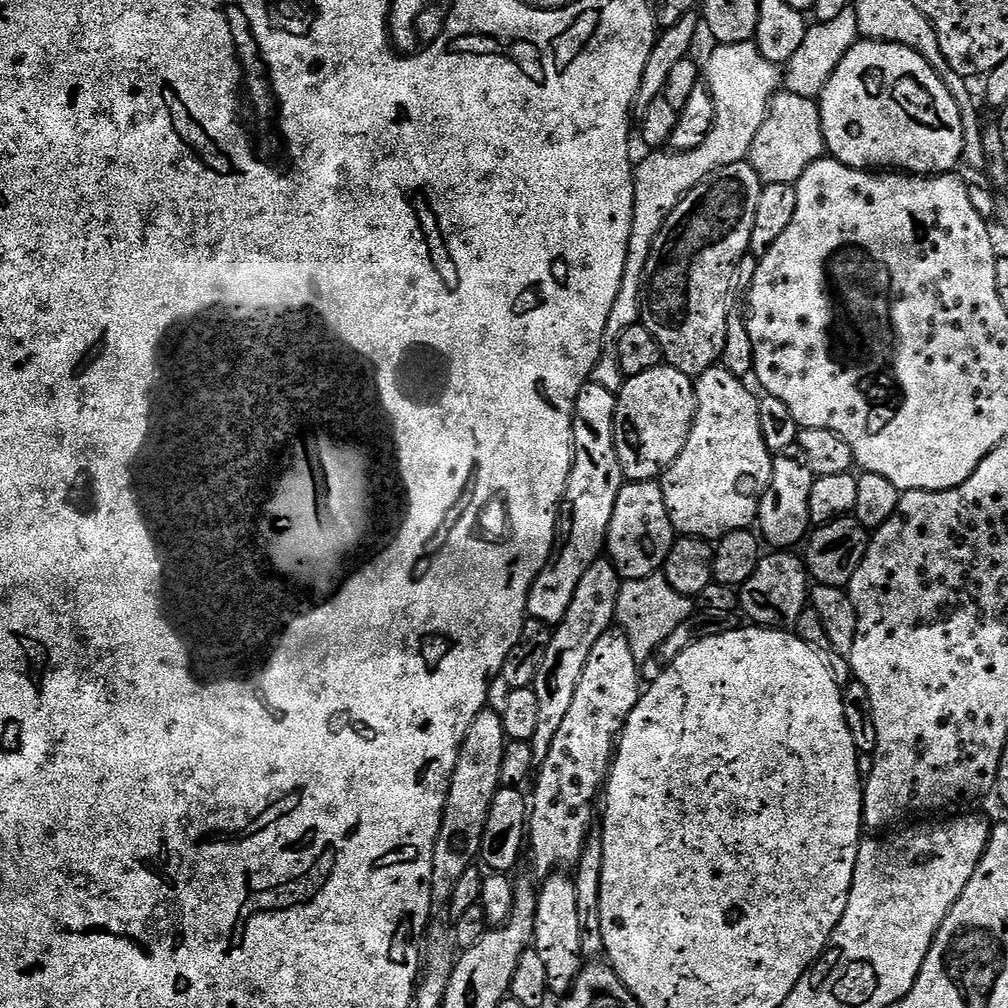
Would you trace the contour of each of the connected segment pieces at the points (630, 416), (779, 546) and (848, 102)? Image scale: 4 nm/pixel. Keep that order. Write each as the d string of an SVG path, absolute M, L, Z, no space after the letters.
M662 362L656 368L627 377L616 393L614 410L614 446L625 481L656 480L663 476L664 471L678 458L678 454L682 454L682 446L686 446L686 438L690 434L695 417L696 386L693 377L682 374L682 370Z
M791 444L786 454L780 454L772 461L772 477L768 488L760 499L758 532L765 545L776 550L792 550L796 543L809 535L812 519L810 518L810 490L814 477L799 444Z
M857 40L818 97L824 146L831 159L865 170L903 170L917 176L951 173L964 155L964 123L959 99L936 71L937 65L905 44Z

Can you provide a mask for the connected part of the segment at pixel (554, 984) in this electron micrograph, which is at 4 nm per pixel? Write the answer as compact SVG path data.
M571 875L550 876L538 888L538 910L534 922L532 947L546 962L548 987L553 993L565 993L575 982L582 967L582 930L578 930L578 890Z

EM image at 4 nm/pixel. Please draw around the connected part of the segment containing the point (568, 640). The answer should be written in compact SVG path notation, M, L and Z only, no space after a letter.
M601 558L596 560L591 566L590 570L586 570L586 574L582 574L582 582L578 582L578 590L574 590L574 602L570 602L570 610L566 610L566 618L562 618L562 622L555 625L552 637L550 638L550 646L546 646L546 658L542 658L542 666L538 666L538 674L532 683L534 694L538 694L538 727L534 734L534 738L530 741L532 749L534 750L534 758L537 762L546 759L550 754L550 746L554 746L554 738L558 735L558 730L562 726L562 722L566 718L566 713L570 711L570 705L574 703L574 690L578 690L578 682L582 678L582 670L586 670L586 658L590 658L590 650L594 650L594 642L598 642L598 638L602 638L602 634L609 631L613 627L614 617L616 615L616 603L618 602L618 594L621 586L620 575L616 572L616 565L612 563L611 559Z

